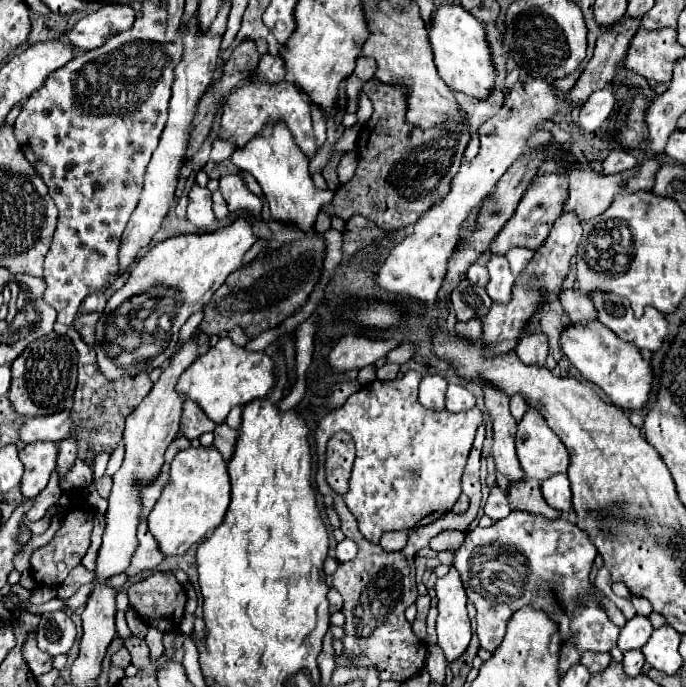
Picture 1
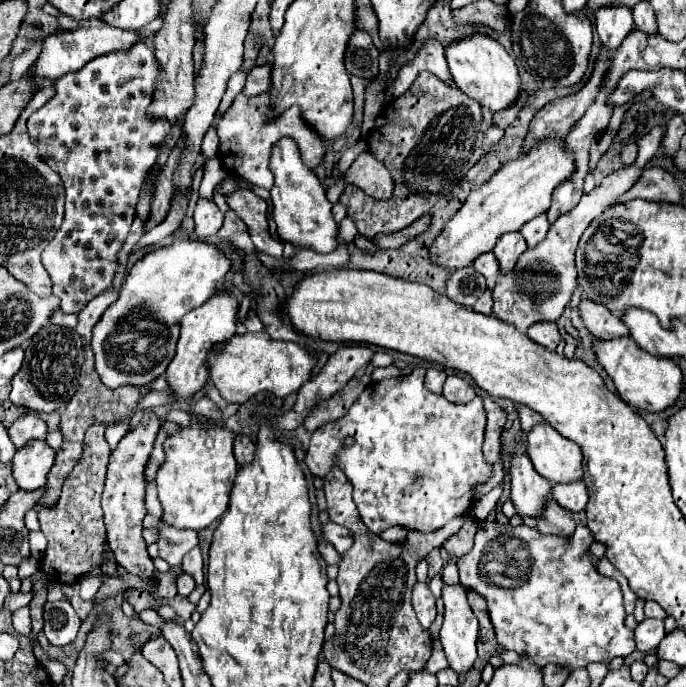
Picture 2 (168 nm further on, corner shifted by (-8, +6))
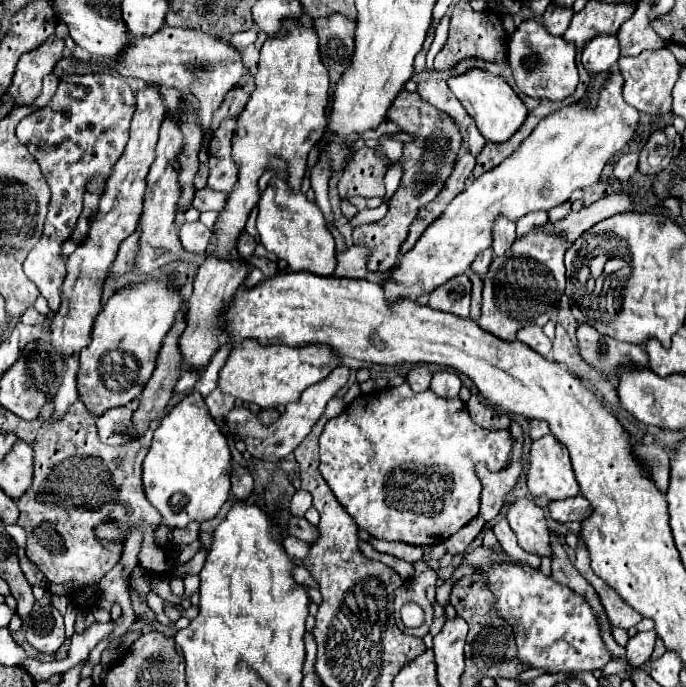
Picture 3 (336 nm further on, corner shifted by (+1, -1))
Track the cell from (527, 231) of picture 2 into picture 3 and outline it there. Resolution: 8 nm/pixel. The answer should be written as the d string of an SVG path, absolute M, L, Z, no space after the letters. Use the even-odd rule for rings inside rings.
M536 211L536 213L530 213L530 215L524 215L522 219L518 219L518 223L516 223L516 227L518 227L518 237L522 237L522 235L526 235L526 233L530 233L530 231L536 231L538 227L542 227L542 225L546 225L548 223L548 215L546 215L546 211Z

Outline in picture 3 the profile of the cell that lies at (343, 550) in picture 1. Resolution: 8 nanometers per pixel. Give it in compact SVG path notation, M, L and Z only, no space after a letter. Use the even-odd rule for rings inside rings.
M292 517L288 533L294 535L294 537L298 537L298 539L302 539L302 541L306 541L306 543L310 543L310 545L318 539L318 527L310 525L304 517L300 517L300 519Z

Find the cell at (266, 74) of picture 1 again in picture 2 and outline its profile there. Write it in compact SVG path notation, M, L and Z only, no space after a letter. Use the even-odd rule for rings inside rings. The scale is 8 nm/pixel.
M267 64L263 66L253 66L249 76L247 76L247 84L243 88L245 96L257 96L267 92L271 86L271 68Z

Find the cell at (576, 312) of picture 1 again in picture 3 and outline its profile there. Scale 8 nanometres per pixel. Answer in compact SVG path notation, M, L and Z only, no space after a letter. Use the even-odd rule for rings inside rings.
M578 325L576 337L580 355L608 375L614 385L618 367L648 367L648 355L640 345L622 343L608 335L600 335L592 325Z

